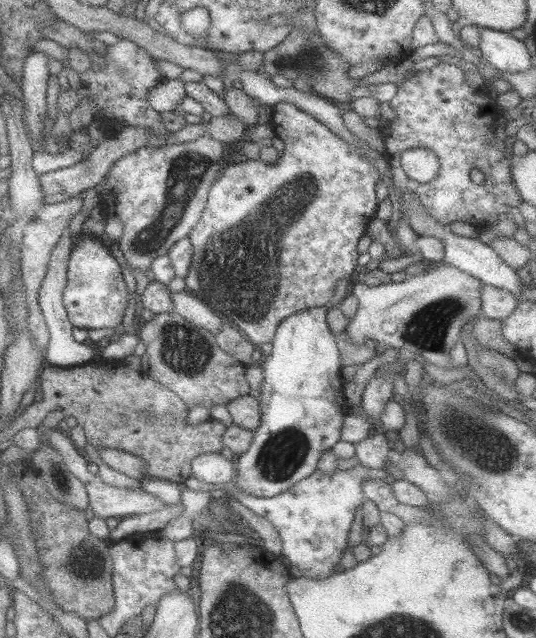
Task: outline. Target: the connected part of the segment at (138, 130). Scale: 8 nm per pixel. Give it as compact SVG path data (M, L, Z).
M125 126L121 131L117 132L115 138L103 138L93 149L92 152L79 163L71 165L71 167L64 167L50 171L45 175L39 175L40 184L44 189L46 195L65 192L69 196L76 193L87 191L87 189L94 188L101 183L105 175L108 174L110 167L124 155L129 155L137 151L140 147L145 147L150 143L150 133L148 129L143 126Z

